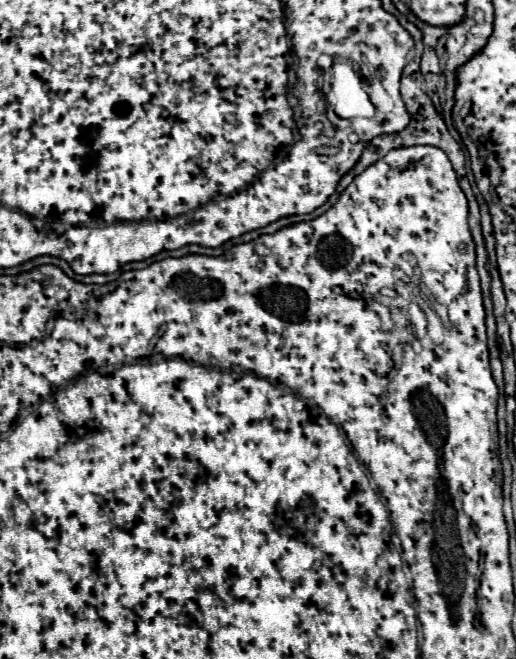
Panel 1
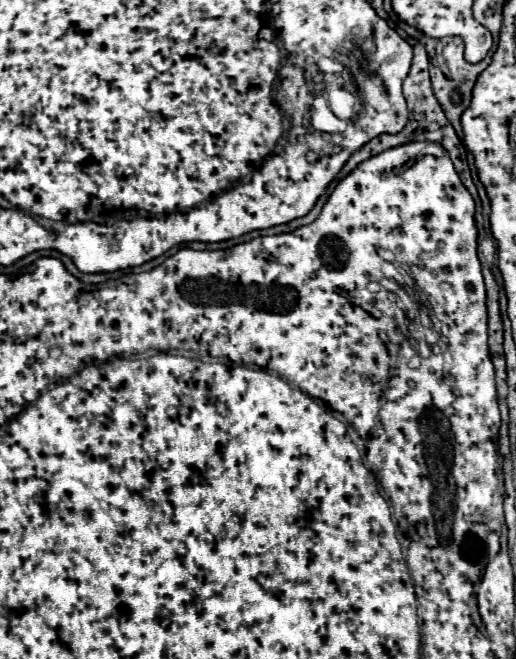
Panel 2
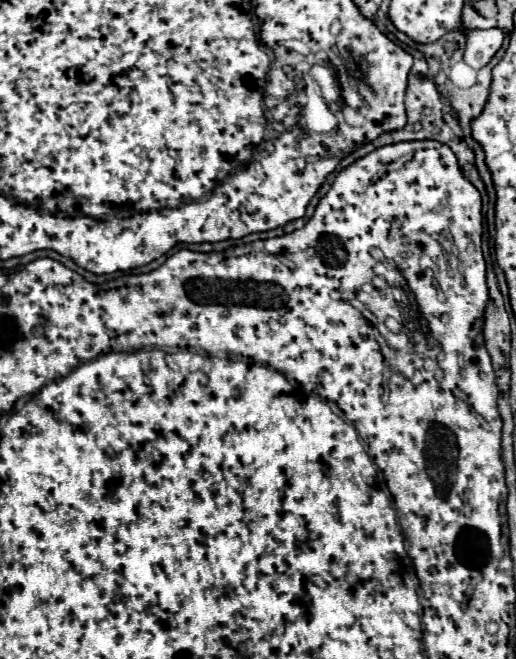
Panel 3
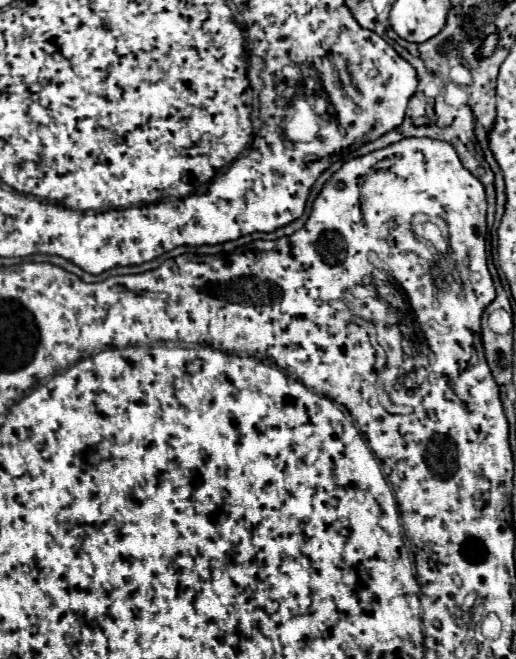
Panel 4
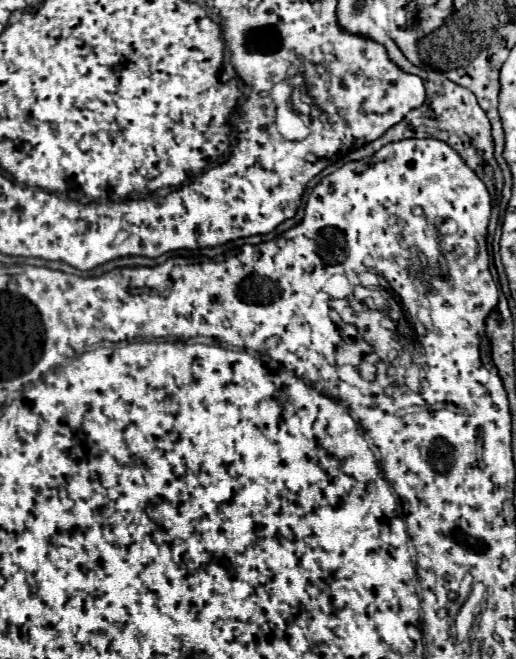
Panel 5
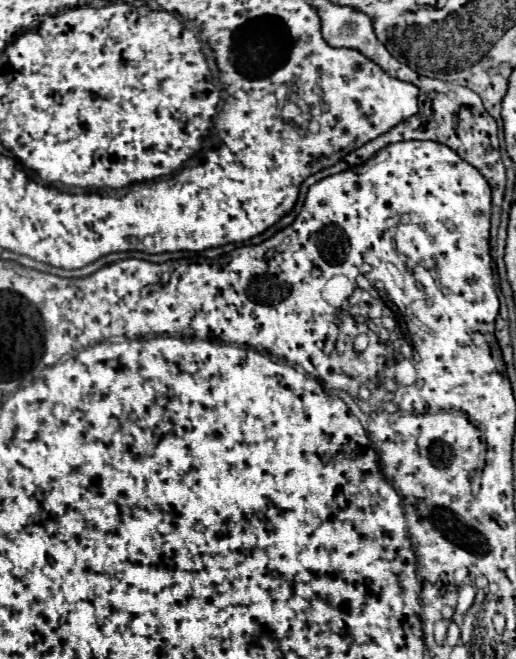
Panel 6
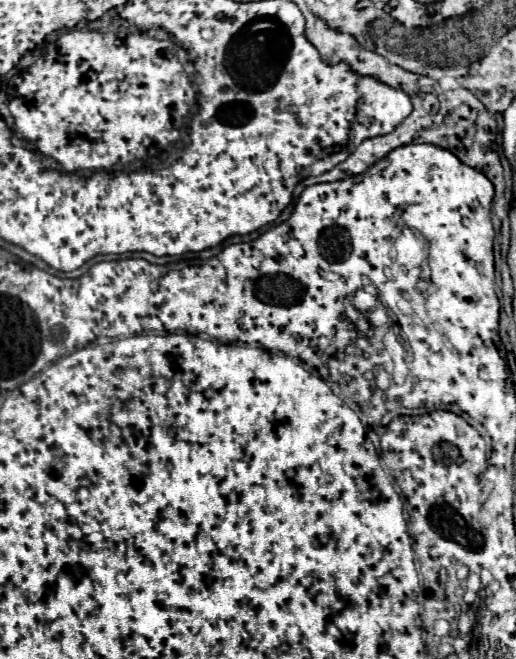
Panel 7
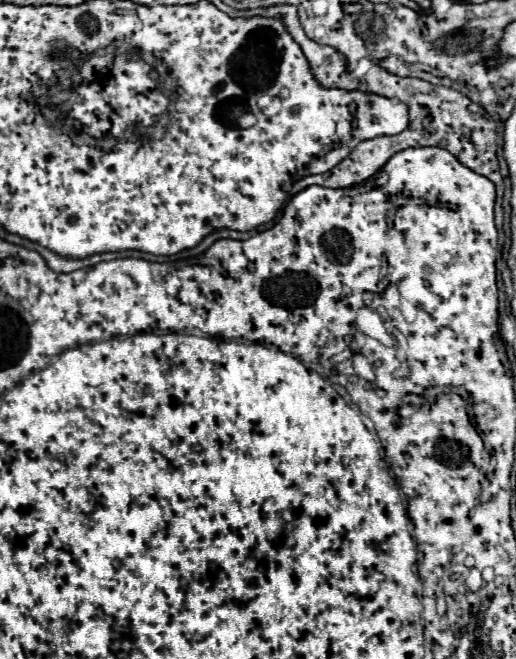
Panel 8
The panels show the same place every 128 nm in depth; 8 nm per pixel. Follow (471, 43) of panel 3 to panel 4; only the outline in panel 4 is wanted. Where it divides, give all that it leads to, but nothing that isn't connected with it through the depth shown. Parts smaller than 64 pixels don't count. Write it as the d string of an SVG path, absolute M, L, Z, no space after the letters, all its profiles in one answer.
M488 34L488 36L484 38L484 42L478 46L476 58L478 58L478 60L488 58L488 56L492 56L496 50L498 50L498 34Z

